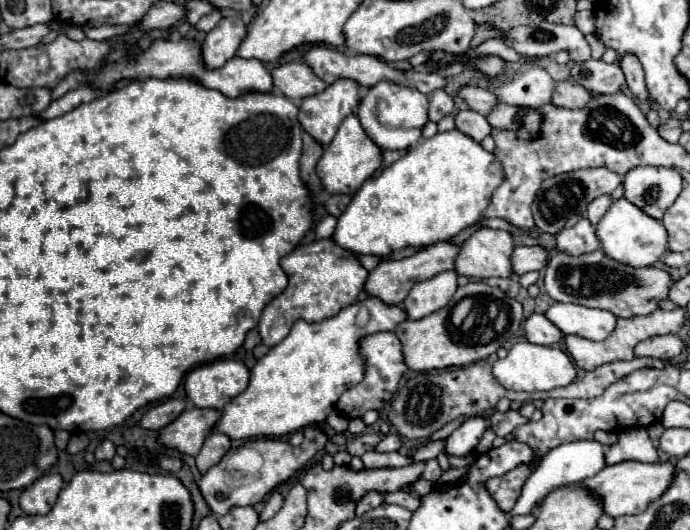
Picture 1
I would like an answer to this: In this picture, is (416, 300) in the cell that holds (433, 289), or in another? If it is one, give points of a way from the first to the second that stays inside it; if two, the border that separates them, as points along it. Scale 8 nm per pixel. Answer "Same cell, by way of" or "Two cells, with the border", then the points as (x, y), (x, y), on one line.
Same cell, by way of (424, 296)

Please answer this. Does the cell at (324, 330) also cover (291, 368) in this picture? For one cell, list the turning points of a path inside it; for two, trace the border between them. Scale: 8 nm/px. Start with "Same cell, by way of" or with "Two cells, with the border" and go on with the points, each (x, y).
Same cell, by way of (309, 345)

